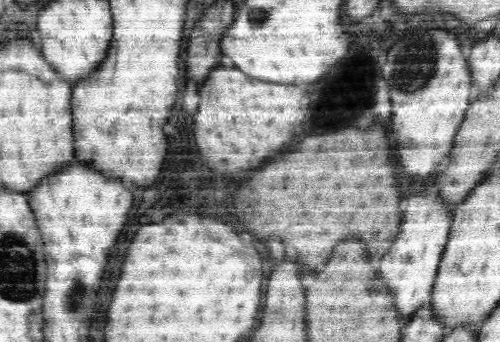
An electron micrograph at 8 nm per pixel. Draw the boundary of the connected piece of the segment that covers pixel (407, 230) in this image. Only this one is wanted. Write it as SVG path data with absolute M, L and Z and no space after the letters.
M426 188L408 200L397 237L378 266L378 270L382 270L382 278L386 278L386 282L390 282L390 290L394 290L394 302L398 302L398 314L402 314L402 318L410 318L408 314L413 315L420 307L429 304L451 222L448 206L442 206L438 196Z

